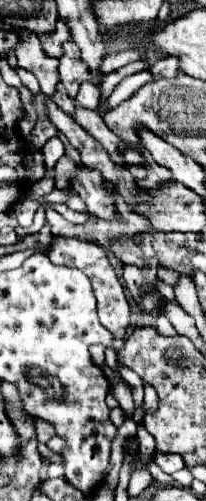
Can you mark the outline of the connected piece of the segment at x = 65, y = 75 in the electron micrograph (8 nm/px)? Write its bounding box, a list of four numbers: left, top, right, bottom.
[59,42,91,98]

